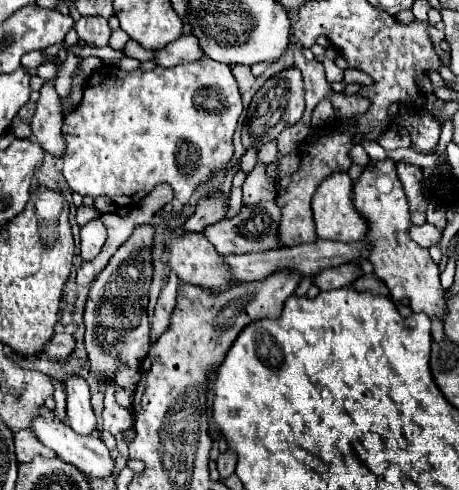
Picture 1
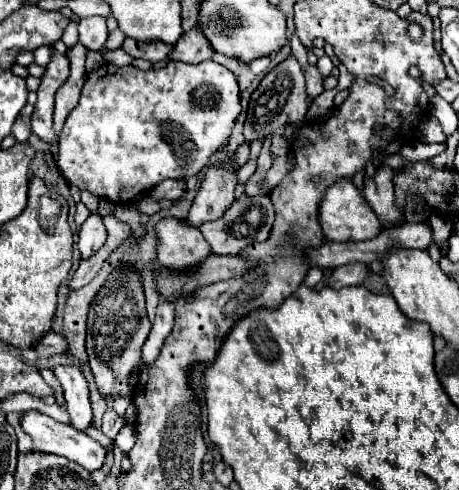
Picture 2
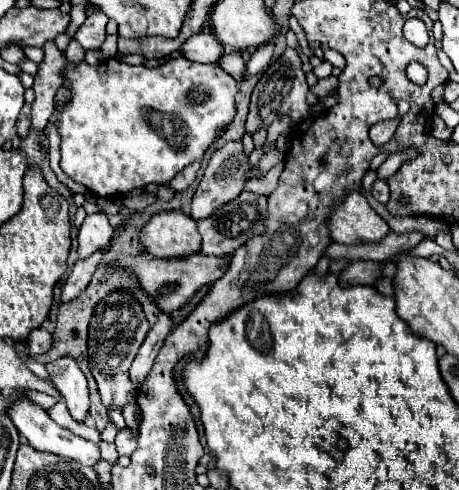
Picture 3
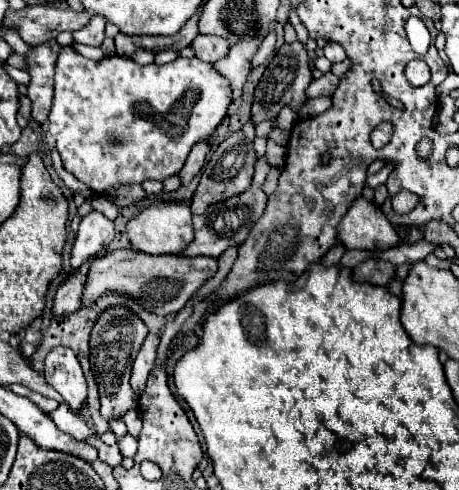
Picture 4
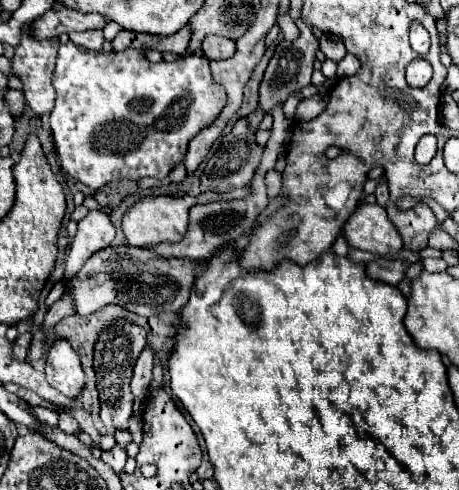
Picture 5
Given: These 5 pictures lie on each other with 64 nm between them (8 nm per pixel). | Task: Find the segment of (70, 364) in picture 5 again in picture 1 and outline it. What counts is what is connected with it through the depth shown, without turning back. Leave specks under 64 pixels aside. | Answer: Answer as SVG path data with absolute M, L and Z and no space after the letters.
M70 376L64 386L68 402L68 426L82 436L96 432L96 416L90 406L90 388L86 380L80 376Z

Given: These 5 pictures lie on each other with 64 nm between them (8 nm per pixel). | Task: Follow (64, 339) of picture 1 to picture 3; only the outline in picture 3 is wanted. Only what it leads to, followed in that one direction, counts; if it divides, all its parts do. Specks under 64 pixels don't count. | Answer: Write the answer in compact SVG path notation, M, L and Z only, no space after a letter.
M38 328L38 330L32 332L30 338L28 338L28 348L30 348L32 356L36 356L36 354L46 354L46 352L52 348L52 344L54 344L54 336L52 336L52 332L48 332L46 328Z

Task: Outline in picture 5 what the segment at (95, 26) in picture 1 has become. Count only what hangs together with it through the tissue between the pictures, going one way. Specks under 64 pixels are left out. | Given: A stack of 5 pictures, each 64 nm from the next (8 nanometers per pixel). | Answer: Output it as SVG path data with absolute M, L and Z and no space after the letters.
M88 30L88 32L72 32L70 40L74 44L82 44L88 50L102 50L102 30Z

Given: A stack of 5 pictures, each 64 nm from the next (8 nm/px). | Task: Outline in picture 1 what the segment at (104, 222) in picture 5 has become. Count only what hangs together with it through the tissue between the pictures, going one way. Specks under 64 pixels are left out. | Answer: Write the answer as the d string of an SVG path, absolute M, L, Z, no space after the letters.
M92 220L86 226L82 226L80 248L84 260L94 260L102 250L104 242L106 242L106 226L102 224L102 220Z

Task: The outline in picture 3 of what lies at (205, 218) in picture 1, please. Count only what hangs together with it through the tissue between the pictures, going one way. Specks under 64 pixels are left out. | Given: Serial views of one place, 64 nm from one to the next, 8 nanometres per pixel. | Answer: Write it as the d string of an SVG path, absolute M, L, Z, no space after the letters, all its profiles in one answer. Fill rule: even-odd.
M226 144L224 148L216 150L204 172L206 174L202 176L202 182L196 188L196 194L194 194L192 206L190 206L190 216L194 220L210 218L220 206L234 200L244 190L244 182L252 176L248 170L248 156L242 152L242 144ZM206 208L214 208L214 210L206 210Z

